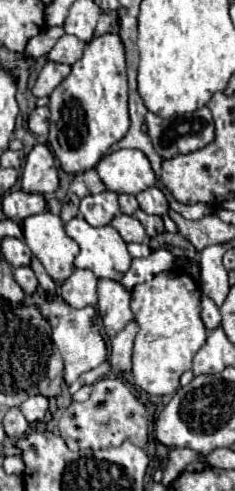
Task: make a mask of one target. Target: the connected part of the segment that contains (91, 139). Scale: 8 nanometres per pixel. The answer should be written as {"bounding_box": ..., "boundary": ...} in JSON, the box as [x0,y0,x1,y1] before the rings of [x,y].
{"bounding_box":[48,34,130,174],"boundary":[[[104,34],[84,46],[84,56],[50,94],[48,108],[52,112],[48,144],[60,160],[60,166],[72,174],[94,168],[94,164],[128,132],[130,126],[124,44],[118,34]]]}

